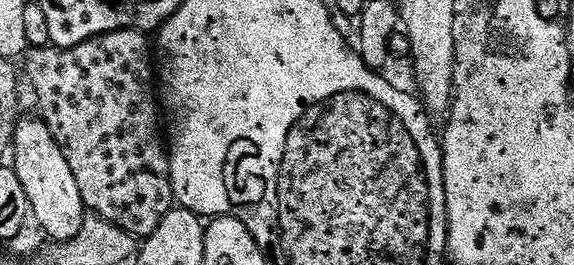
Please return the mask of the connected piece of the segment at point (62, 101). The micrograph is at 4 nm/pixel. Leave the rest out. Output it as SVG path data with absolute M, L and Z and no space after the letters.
M133 27L130 29L115 29L113 33L103 33L100 37L91 37L73 49L57 49L55 47L33 48L27 54L28 73L32 76L32 85L36 88L36 97L40 100L40 113L45 125L48 126L52 136L60 143L66 159L70 163L70 171L74 171L74 179L78 183L78 191L82 191L85 206L93 214L99 215L105 221L119 225L121 229L128 230L137 238L147 238L148 234L155 231L158 223L174 207L174 190L172 187L172 172L170 171L169 150L166 148L165 138L162 136L162 109L158 104L158 77L154 72L154 53L148 50L148 41L141 30Z

